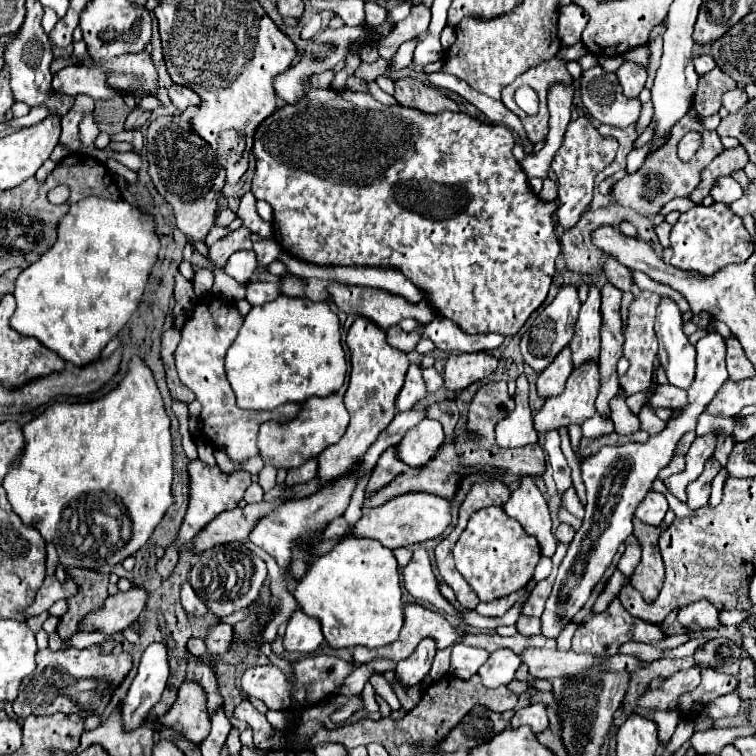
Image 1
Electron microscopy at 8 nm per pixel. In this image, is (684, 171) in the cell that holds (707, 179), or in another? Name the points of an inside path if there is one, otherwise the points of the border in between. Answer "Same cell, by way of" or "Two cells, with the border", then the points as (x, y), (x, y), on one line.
Two cells, with the border (687, 197), (699, 185), (700, 175), (705, 166), (709, 166), (724, 149)

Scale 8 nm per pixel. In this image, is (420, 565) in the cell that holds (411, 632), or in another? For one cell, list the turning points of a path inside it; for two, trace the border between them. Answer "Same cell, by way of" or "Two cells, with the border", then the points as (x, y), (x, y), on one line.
Two cells, with the border (417, 601), (422, 602), (426, 605), (430, 605), (432, 609), (437, 609), (439, 612), (443, 613)

